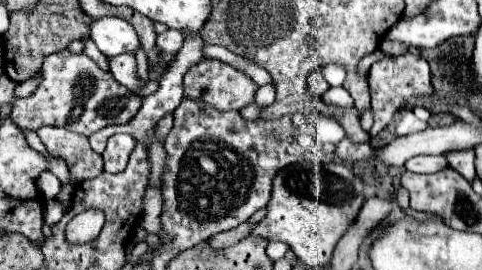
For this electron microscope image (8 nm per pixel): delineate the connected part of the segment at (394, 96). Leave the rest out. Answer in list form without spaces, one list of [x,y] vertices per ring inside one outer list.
[[[405,52],[401,56],[389,54],[387,58],[373,62],[367,80],[371,88],[371,110],[373,110],[371,136],[377,136],[393,120],[393,114],[405,108],[411,100],[425,100],[433,96],[429,64],[421,56],[415,56],[411,52]]]

